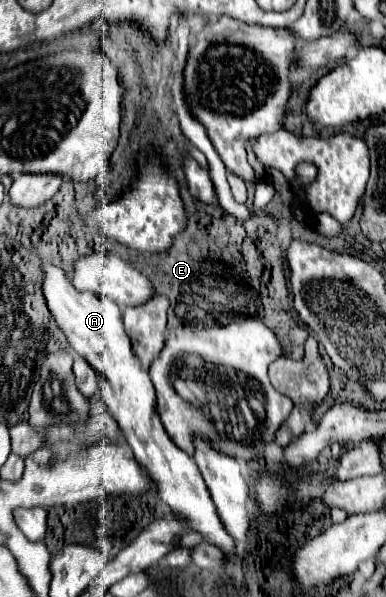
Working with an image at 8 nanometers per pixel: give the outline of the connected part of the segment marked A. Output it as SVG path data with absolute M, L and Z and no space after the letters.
M44 264L44 272L44 296L48 308L60 324L62 332L66 334L72 350L82 354L88 360L88 364L98 372L100 396L114 420L118 422L136 460L154 480L156 496L164 504L168 504L172 512L184 516L192 524L192 530L204 534L206 542L220 544L220 548L226 548L226 552L236 552L234 540L226 536L226 530L218 520L210 492L198 472L196 462L192 460L192 456L182 452L170 440L170 436L166 436L166 430L162 428L160 416L156 412L156 392L152 380L130 346L130 340L122 324L120 308L102 296L94 296L92 292L74 290L70 278L56 266Z

